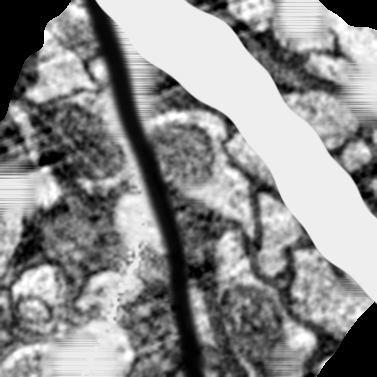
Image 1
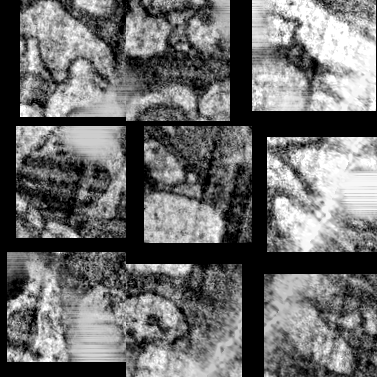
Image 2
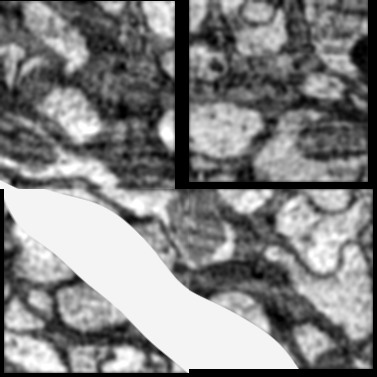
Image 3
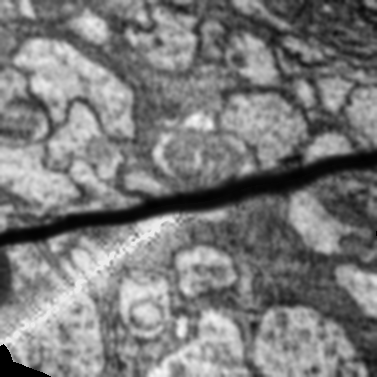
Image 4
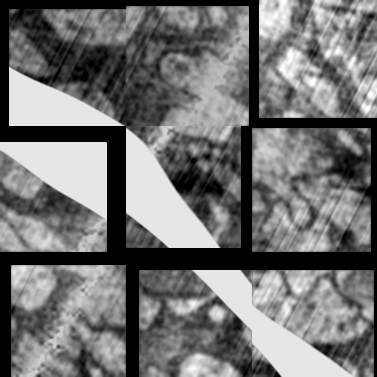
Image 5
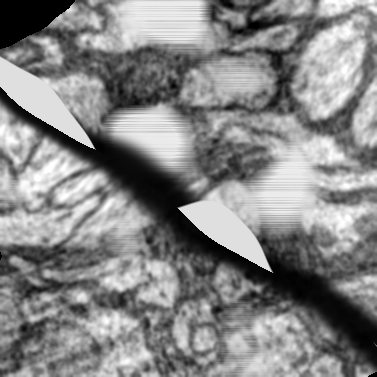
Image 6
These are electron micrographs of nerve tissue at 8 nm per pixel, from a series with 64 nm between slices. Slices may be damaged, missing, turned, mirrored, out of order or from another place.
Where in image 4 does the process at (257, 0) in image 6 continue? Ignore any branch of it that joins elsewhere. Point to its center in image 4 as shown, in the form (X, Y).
(299, 48)

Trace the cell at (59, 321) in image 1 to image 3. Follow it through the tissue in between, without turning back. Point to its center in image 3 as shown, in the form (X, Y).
(259, 41)

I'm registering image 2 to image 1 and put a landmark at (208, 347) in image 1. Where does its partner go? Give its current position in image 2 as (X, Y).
(328, 296)

